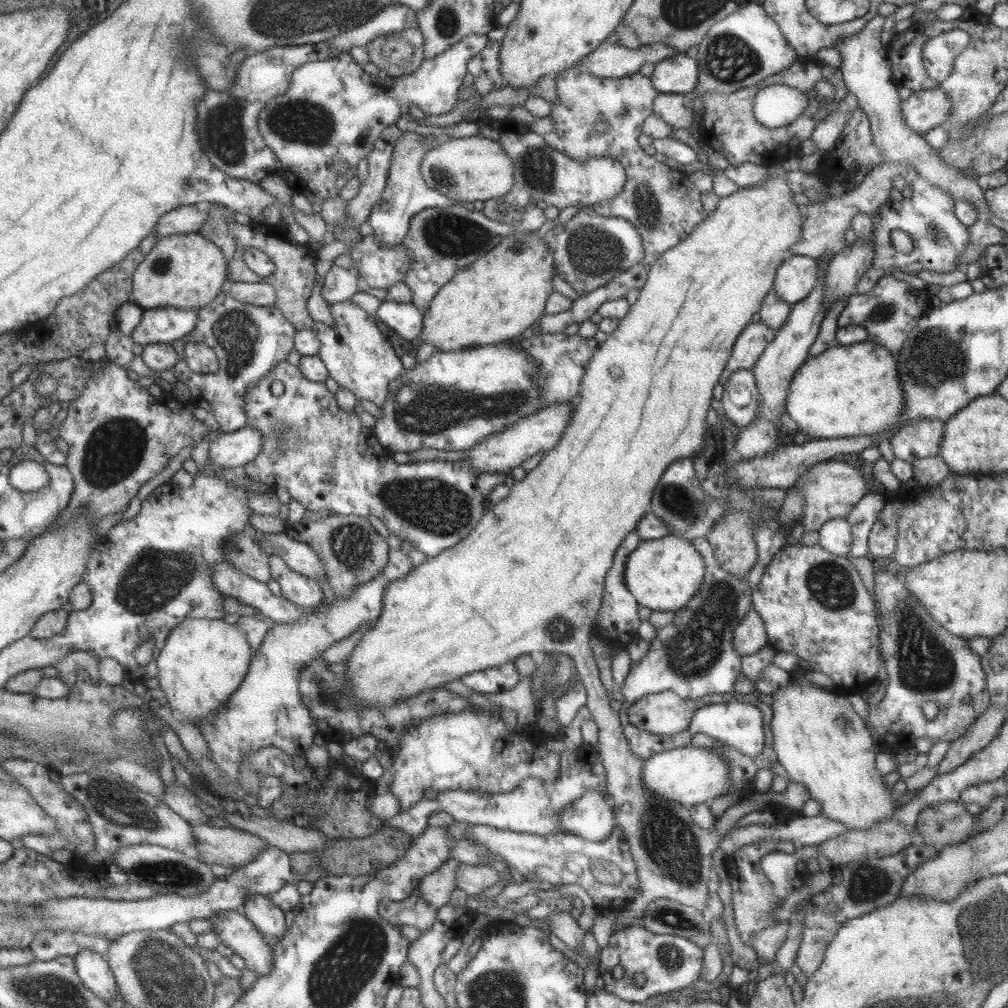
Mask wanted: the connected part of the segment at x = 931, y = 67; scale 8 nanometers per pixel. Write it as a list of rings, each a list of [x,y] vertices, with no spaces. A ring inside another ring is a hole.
[[[959,28],[942,31],[922,43],[921,63],[930,79],[941,82],[952,69],[954,58],[969,42],[969,35]]]

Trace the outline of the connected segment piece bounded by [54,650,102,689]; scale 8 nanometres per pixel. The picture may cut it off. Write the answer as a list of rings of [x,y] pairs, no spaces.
[[[72,650],[69,654],[63,656],[54,667],[59,671],[58,676],[71,689],[77,682],[79,668],[84,668],[96,683],[100,683],[102,681],[102,674],[100,673],[101,661],[100,657],[92,651]]]

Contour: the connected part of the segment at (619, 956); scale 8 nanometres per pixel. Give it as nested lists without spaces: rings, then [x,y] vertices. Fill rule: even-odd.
[[[641,924],[625,926],[615,933],[612,932],[608,943],[599,951],[598,971],[604,984],[602,989],[625,1002],[640,1003],[653,995],[690,987],[700,978],[702,950],[703,948],[681,936],[656,935]],[[617,965],[623,968],[623,974],[621,978],[613,979],[611,972]],[[635,974],[643,974],[645,977],[641,986],[633,983]]]

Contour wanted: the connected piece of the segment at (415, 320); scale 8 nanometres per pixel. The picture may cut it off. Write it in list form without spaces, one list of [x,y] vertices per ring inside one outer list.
[[[386,299],[377,306],[374,318],[379,318],[385,326],[412,342],[414,338],[418,338],[421,330],[422,312],[411,303],[398,303]]]

